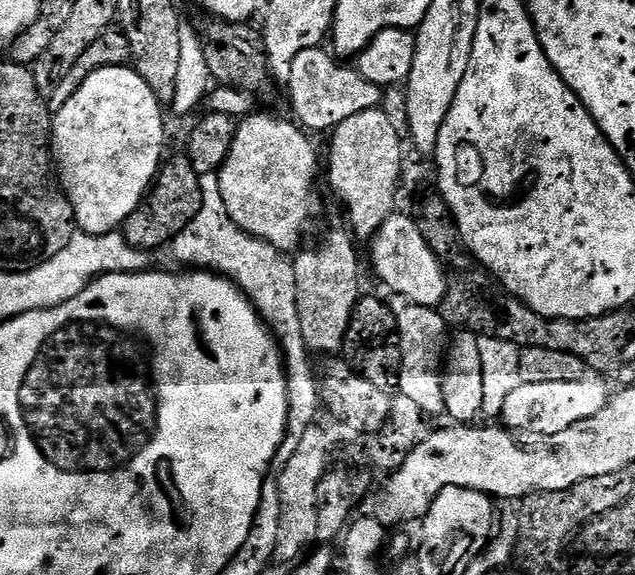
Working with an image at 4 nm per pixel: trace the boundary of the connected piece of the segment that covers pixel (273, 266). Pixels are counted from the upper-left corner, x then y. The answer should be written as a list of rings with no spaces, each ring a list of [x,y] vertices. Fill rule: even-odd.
[[[219,174],[201,175],[200,188],[204,190],[202,209],[198,217],[194,217],[194,221],[190,221],[190,225],[186,225],[186,229],[182,229],[182,233],[172,240],[170,252],[178,262],[185,263],[185,268],[203,269],[231,279],[256,306],[260,318],[280,344],[284,372],[288,375],[288,424],[282,445],[272,462],[271,474],[278,477],[282,469],[286,469],[292,451],[298,449],[298,441],[302,441],[306,429],[317,422],[316,410],[320,411],[322,407],[318,375],[312,372],[313,356],[302,337],[302,325],[298,321],[296,265],[285,252],[243,231],[232,220],[230,213],[226,213]]]

